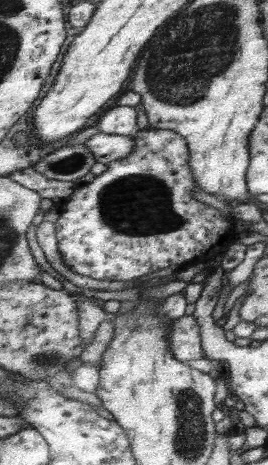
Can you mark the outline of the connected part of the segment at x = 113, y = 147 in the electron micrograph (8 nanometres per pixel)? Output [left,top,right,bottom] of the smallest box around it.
[85,130,135,165]

